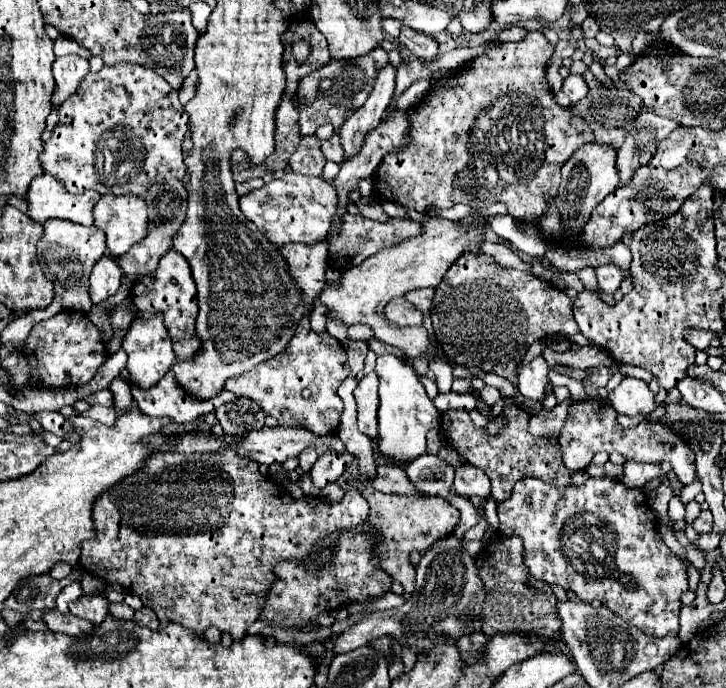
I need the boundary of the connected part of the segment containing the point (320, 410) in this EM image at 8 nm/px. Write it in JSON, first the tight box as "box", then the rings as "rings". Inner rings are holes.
{"box":[224,318,348,434],"rings":[[[304,318],[300,320],[300,326],[288,344],[288,352],[280,354],[280,358],[260,364],[248,374],[230,378],[224,388],[238,396],[252,398],[266,414],[274,416],[280,426],[300,426],[312,430],[314,434],[330,434],[340,422],[342,400],[336,390],[346,376],[348,366],[342,343],[328,332],[312,332],[308,318]]]}

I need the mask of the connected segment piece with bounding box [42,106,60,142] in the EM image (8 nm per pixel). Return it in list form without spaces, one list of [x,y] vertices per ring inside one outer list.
[[[53,106],[51,114],[48,116],[46,120],[46,128],[44,129],[44,132],[42,133],[42,140],[44,140],[44,142],[51,137],[52,131],[59,120],[59,116],[58,116],[59,107],[60,106]]]

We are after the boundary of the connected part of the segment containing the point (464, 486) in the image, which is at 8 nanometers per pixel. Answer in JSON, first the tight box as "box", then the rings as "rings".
{"box":[454,464,490,498],"rings":[[[462,464],[456,470],[454,478],[454,492],[464,498],[472,496],[490,496],[490,478],[484,474],[484,470],[472,466],[472,464]]]}

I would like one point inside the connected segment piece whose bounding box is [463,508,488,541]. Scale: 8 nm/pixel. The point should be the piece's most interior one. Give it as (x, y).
(477, 532)

